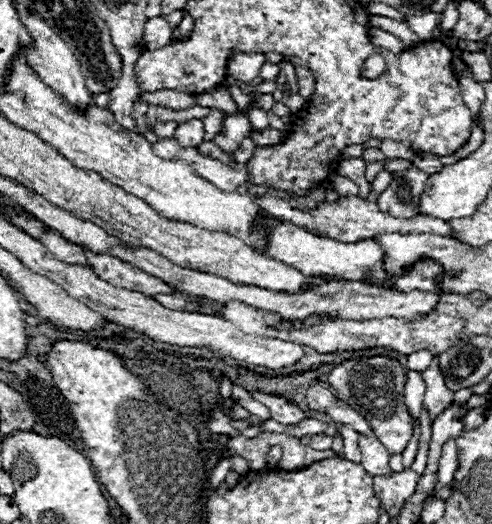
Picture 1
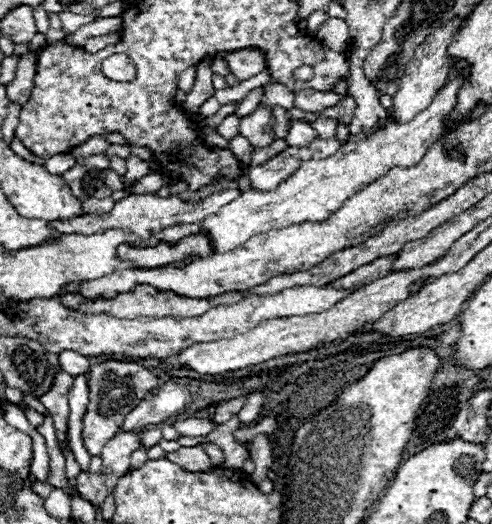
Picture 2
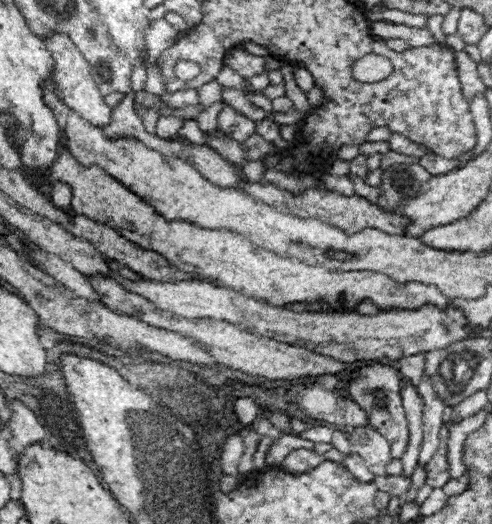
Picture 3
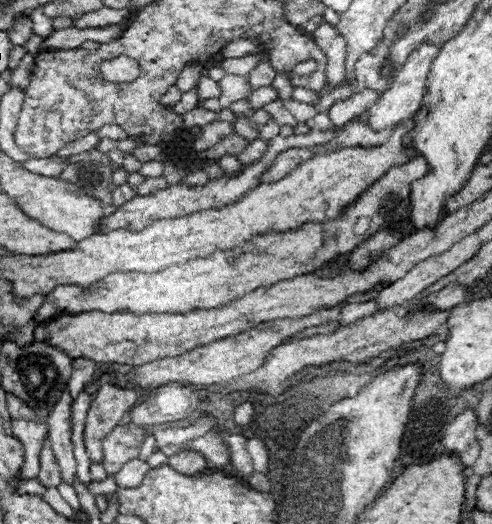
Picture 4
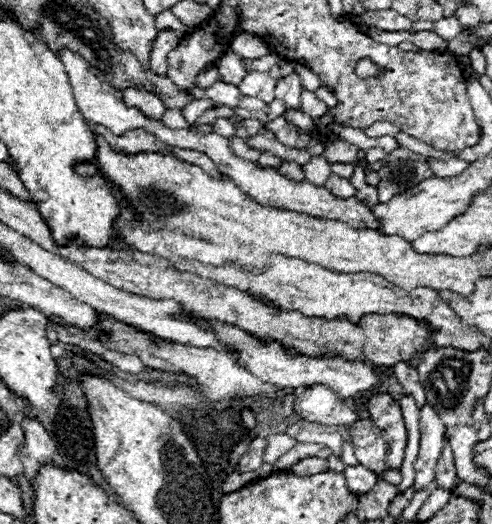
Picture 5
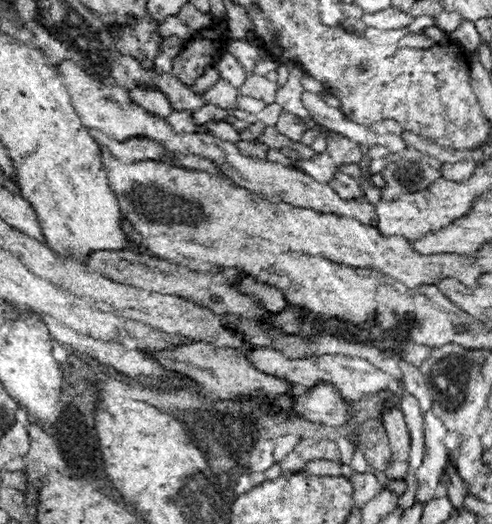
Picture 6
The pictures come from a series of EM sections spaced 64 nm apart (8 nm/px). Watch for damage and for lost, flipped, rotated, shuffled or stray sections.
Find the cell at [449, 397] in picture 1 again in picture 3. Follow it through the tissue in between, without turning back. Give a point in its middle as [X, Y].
[433, 407]

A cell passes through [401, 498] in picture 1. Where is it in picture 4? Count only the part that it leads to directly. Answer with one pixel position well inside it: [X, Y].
[102, 488]

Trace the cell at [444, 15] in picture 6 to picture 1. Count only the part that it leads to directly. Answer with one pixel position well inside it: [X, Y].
[450, 15]

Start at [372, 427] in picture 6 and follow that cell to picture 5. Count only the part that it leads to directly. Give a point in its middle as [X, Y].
[370, 447]

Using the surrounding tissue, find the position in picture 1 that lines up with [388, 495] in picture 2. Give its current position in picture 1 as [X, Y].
[103, 495]

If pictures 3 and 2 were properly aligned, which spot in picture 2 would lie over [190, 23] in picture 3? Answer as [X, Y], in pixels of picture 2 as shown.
[301, 23]

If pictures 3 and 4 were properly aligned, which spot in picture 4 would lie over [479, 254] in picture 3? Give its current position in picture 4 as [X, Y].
[12, 254]

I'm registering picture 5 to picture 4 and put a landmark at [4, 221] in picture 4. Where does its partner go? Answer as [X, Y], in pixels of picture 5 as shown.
[487, 221]

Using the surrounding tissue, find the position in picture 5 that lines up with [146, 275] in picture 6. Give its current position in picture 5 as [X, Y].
[151, 278]

